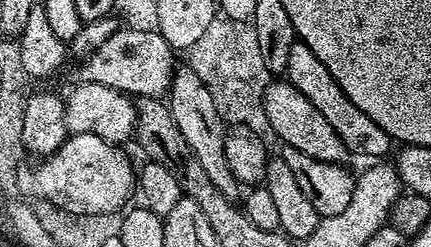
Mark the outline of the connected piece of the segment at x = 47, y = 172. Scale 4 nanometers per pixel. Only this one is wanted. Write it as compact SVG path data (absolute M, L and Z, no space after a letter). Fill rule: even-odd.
M72 134L40 162L43 163L40 167L20 166L18 188L44 199L44 204L69 213L113 215L122 212L137 191L136 168L131 168L131 159L123 150L122 146L107 143L96 135Z

